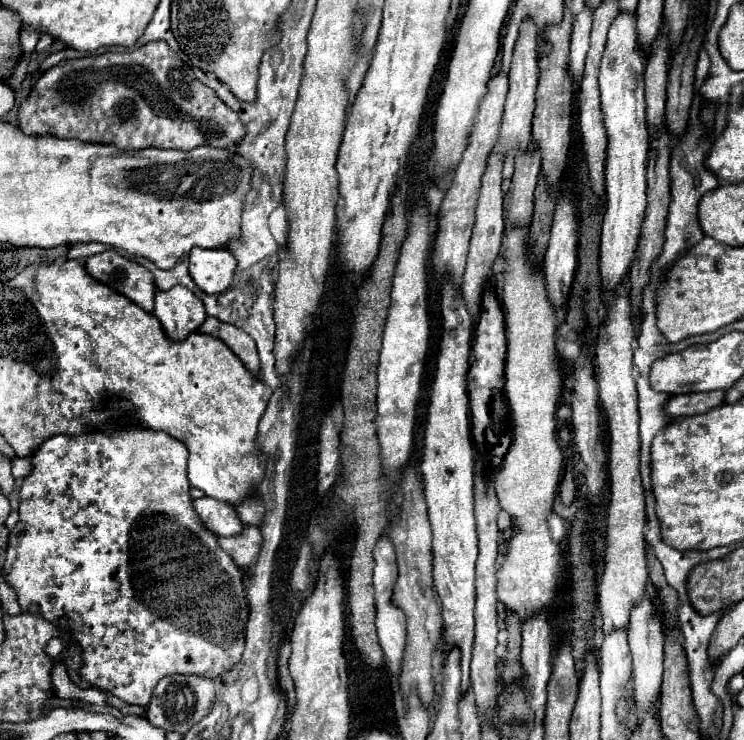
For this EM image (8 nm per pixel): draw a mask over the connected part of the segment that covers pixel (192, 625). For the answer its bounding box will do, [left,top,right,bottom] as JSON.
[4,396,248,706]

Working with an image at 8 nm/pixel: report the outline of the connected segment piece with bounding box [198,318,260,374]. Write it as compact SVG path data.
M206 318L204 324L202 324L202 328L198 328L198 332L220 338L242 360L242 364L246 366L246 370L250 370L252 374L258 372L260 360L258 360L258 352L256 352L256 344L240 328L236 328L232 324L224 324L224 322L216 320L216 318Z

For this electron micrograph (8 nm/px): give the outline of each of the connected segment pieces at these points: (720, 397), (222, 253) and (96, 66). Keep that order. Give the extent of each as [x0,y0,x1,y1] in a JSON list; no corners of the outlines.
[[666,390,726,418],[188,248,236,294],[18,42,244,150]]

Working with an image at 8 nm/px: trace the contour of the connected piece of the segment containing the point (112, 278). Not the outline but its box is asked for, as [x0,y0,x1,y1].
[84,250,156,310]

